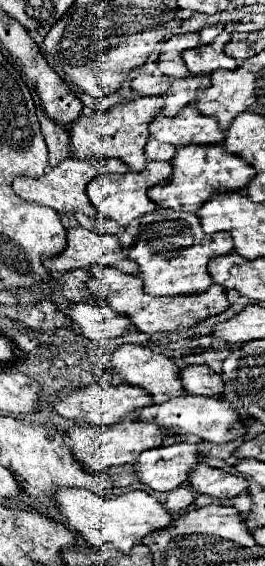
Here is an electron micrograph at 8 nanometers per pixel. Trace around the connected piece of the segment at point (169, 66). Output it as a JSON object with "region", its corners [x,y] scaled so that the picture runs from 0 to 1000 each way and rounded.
{"region":[[[653,64],[623,74],[623,81],[592,102],[592,120],[608,124],[608,131],[630,131],[630,134],[660,134],[660,138],[713,134],[713,124],[698,120],[698,110],[683,102],[683,88],[698,81],[668,85],[668,78],[675,78],[675,64],[668,67]]]}

